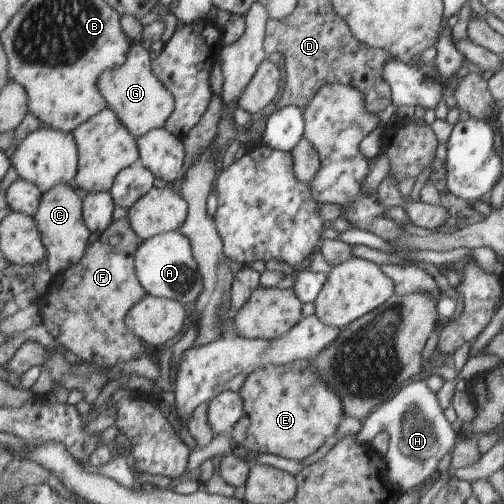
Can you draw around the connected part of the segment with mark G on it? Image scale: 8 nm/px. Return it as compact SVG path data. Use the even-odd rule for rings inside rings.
M137 42L129 51L124 65L111 70L103 70L99 74L97 89L107 107L118 116L126 130L135 138L163 127L165 120L173 112L173 98L152 74L148 51L141 46L140 42Z

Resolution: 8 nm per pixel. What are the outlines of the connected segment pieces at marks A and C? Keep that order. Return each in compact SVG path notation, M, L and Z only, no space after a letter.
M169 231L142 240L136 251L135 268L139 283L145 288L146 295L175 300L186 307L187 311L193 310L195 301L204 289L191 240L181 231Z
M58 184L42 192L42 200L32 218L38 226L42 243L47 242L46 268L52 276L67 270L69 264L77 265L86 256L85 244L90 228L86 226L85 220L81 220L81 198L71 188L71 184Z

